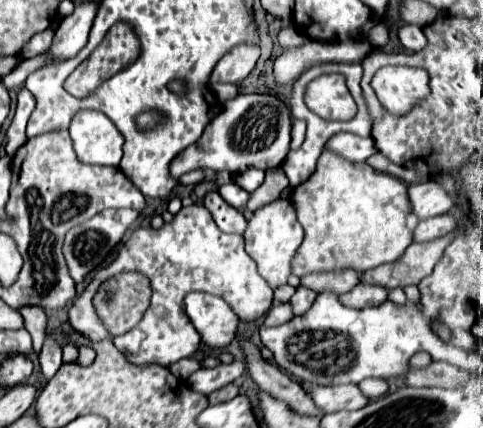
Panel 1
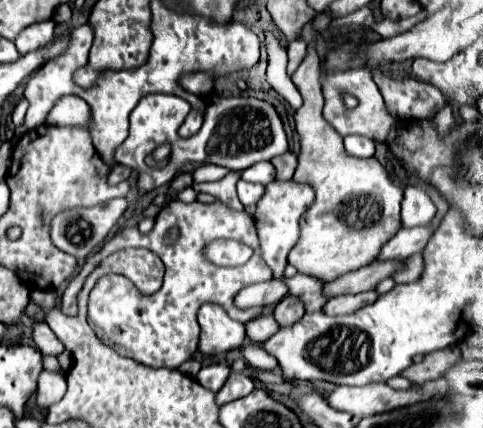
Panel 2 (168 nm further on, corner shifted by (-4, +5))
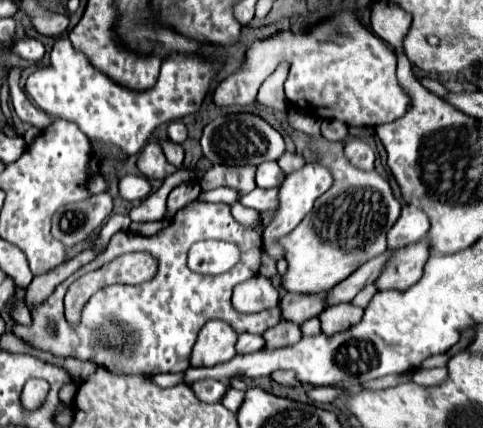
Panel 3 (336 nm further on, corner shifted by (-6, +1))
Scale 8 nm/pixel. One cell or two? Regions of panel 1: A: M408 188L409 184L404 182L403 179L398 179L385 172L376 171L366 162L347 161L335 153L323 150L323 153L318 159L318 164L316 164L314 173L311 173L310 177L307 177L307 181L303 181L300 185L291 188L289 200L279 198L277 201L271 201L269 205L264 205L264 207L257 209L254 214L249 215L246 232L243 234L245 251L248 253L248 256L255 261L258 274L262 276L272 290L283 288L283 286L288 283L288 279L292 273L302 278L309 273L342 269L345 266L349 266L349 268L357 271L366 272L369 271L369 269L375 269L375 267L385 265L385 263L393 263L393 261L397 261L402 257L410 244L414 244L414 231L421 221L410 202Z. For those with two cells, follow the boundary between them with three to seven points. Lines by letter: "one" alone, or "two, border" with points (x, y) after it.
A: two, border (289, 199), (304, 234), (292, 259), (293, 272)

